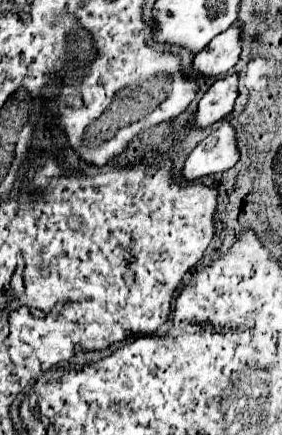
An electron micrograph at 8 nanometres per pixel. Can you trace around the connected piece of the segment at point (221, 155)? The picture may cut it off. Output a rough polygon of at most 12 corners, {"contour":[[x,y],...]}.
{"contour":[[232,116],[188,156],[184,178],[232,168],[240,158]]}

